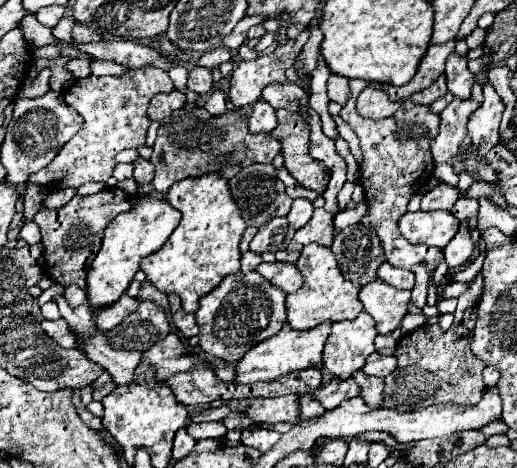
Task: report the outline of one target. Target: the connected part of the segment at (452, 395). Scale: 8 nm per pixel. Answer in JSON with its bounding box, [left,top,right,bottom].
[385,324,487,410]

